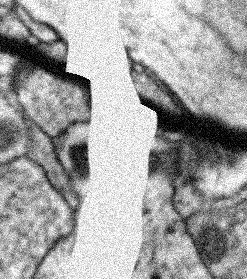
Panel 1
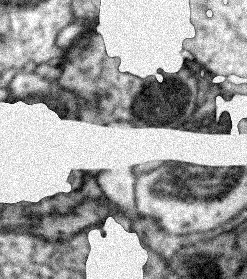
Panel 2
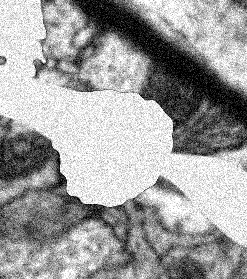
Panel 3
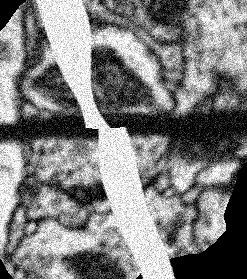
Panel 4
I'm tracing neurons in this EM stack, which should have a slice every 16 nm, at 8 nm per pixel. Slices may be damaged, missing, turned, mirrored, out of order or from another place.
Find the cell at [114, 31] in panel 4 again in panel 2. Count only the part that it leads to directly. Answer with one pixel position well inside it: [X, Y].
[209, 187]

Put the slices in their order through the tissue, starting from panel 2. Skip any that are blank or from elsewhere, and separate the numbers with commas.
2, 3, 4, 1

